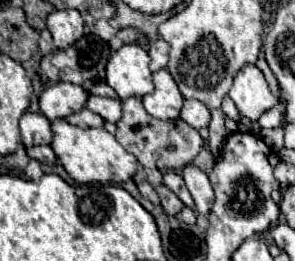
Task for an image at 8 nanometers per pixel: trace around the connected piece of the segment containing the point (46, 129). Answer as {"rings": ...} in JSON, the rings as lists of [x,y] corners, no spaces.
{"rings":[[[26,112],[20,118],[20,140],[26,148],[34,144],[50,144],[52,142],[52,130],[50,130],[50,120],[44,118],[42,114],[32,114]]]}

